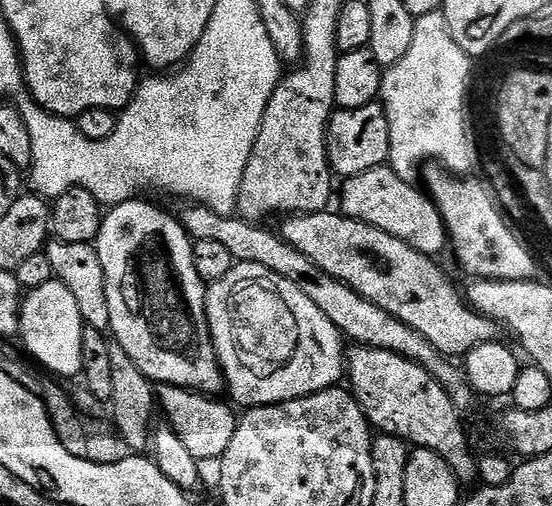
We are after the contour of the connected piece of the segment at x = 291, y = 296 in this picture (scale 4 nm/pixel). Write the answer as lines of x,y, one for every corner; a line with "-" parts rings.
237,262
222,277
222,281
207,288
206,313
212,334
212,344
220,362
220,372
224,375
227,394
232,394
233,404
241,403
241,408
265,407
275,403
285,403
313,395
337,386
346,375
346,340
340,331
286,277
278,277
270,269
257,263

